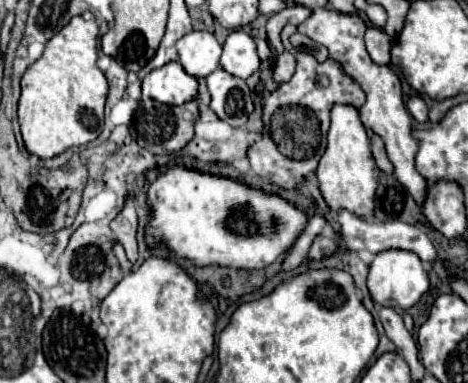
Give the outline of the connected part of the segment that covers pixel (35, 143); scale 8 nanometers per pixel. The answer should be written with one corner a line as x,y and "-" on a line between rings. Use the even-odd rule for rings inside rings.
73,16
73,20
69,20
69,24
65,24
65,28
47,42
43,56
35,60
21,78
21,98
17,106
21,134
29,154
39,156
41,160
53,158
69,146
87,144
101,134
109,85
105,74
97,66
97,32
99,26
95,18
87,20
83,16

